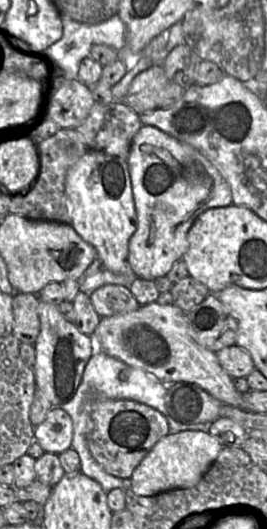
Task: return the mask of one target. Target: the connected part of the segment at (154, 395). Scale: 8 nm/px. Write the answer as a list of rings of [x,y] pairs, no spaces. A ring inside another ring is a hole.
[[[100,351],[100,352],[94,353],[92,357],[90,358],[90,360],[88,361],[85,367],[84,373],[83,373],[82,381],[74,397],[61,406],[54,406],[54,407],[61,407],[72,418],[72,421],[73,421],[72,448],[77,451],[80,457],[80,461],[81,461],[80,471],[86,476],[96,480],[101,485],[101,487],[103,488],[105,492],[109,492],[115,488],[128,490],[131,488],[131,479],[118,478],[118,477],[110,475],[99,465],[99,463],[91,455],[88,449],[88,445],[87,445],[87,434],[91,430],[90,405],[96,399],[120,399],[120,400],[127,399],[127,400],[137,401],[139,403],[146,404],[156,409],[160,413],[162,413],[167,419],[167,422],[170,428],[170,433],[178,433],[181,431],[203,431],[203,432],[209,431],[210,423],[198,423],[198,424],[187,425],[187,424],[179,423],[178,421],[173,419],[171,415],[168,413],[168,410],[165,405],[166,393],[167,393],[167,385],[161,382],[159,379],[157,379],[154,375],[147,373],[140,368],[132,367],[119,359],[116,359],[114,357],[107,355],[103,351]]]

